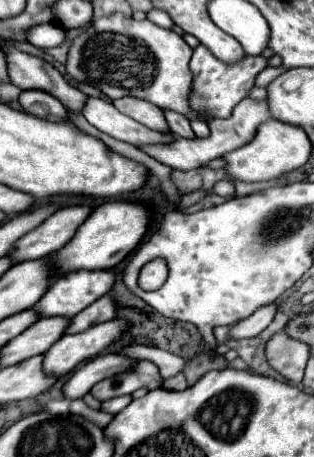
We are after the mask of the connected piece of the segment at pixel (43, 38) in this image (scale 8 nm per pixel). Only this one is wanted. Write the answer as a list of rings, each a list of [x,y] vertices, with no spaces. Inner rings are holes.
[[[39,24],[25,32],[25,40],[37,48],[53,48],[65,40],[65,30],[57,24]]]

